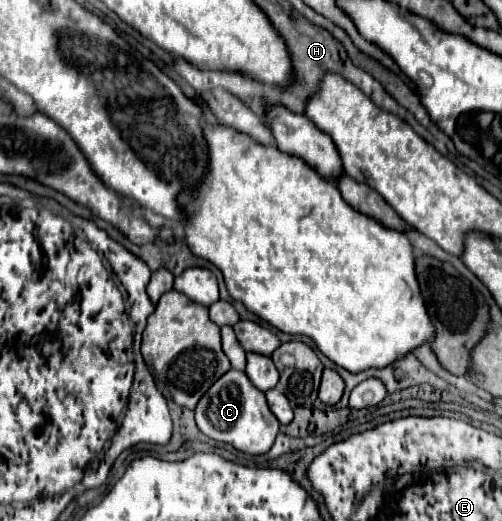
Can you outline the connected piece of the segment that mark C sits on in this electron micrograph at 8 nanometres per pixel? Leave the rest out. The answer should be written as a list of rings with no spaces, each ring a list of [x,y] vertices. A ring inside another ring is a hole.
[[[229,369],[199,399],[195,407],[195,421],[207,437],[219,443],[231,443],[235,449],[249,455],[267,453],[279,433],[279,421],[267,407],[265,393],[259,391],[243,371],[237,369]]]

